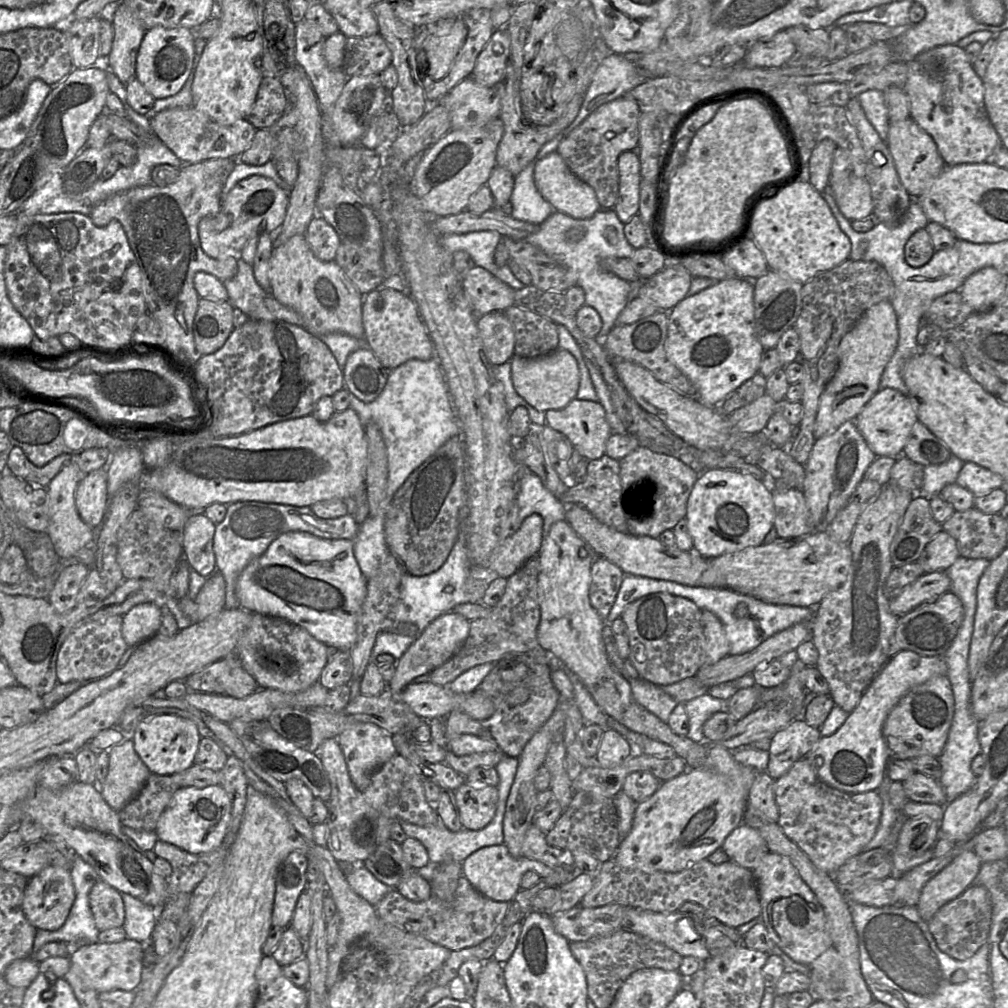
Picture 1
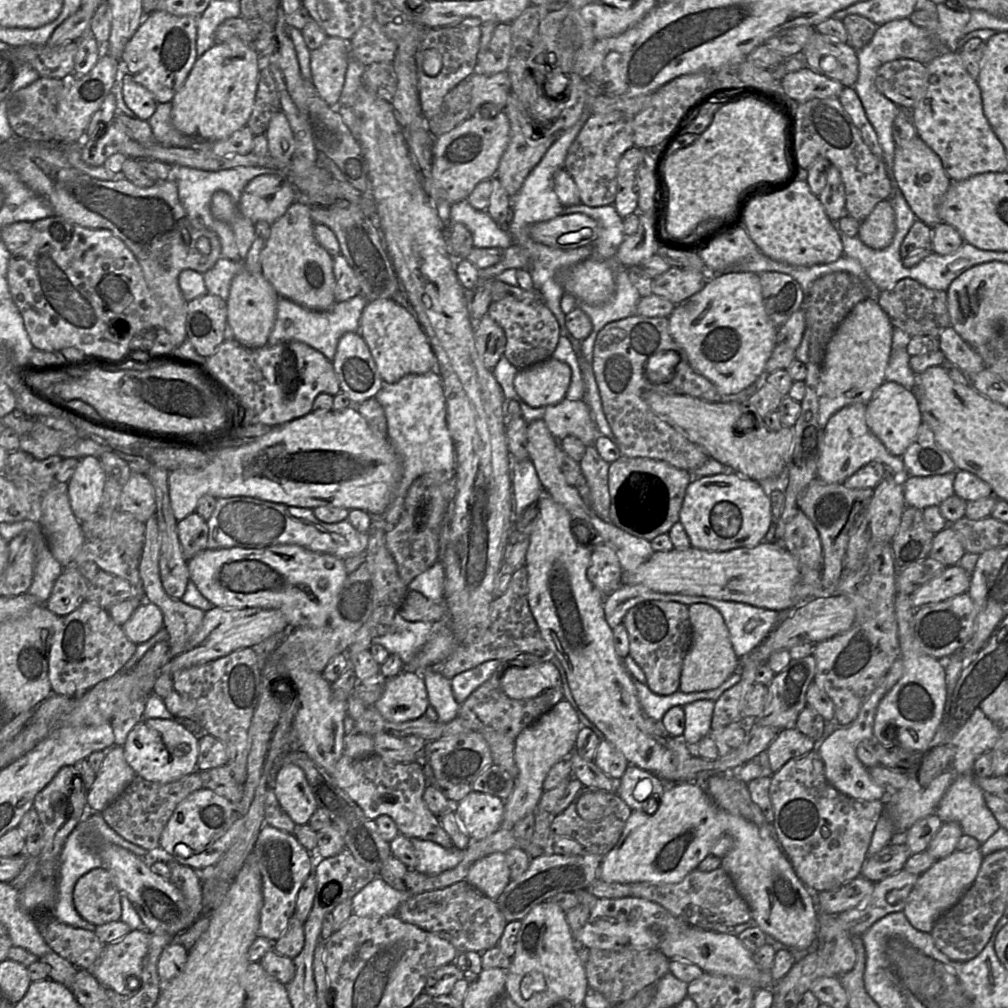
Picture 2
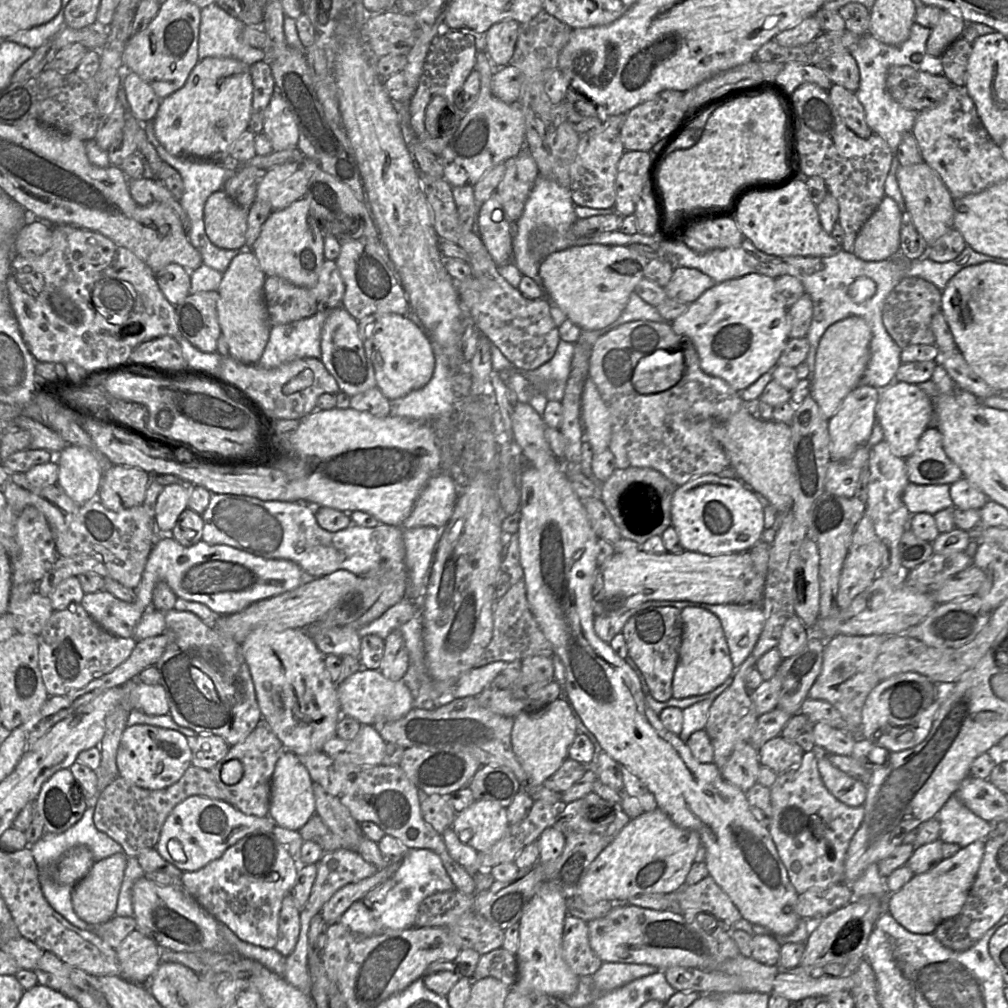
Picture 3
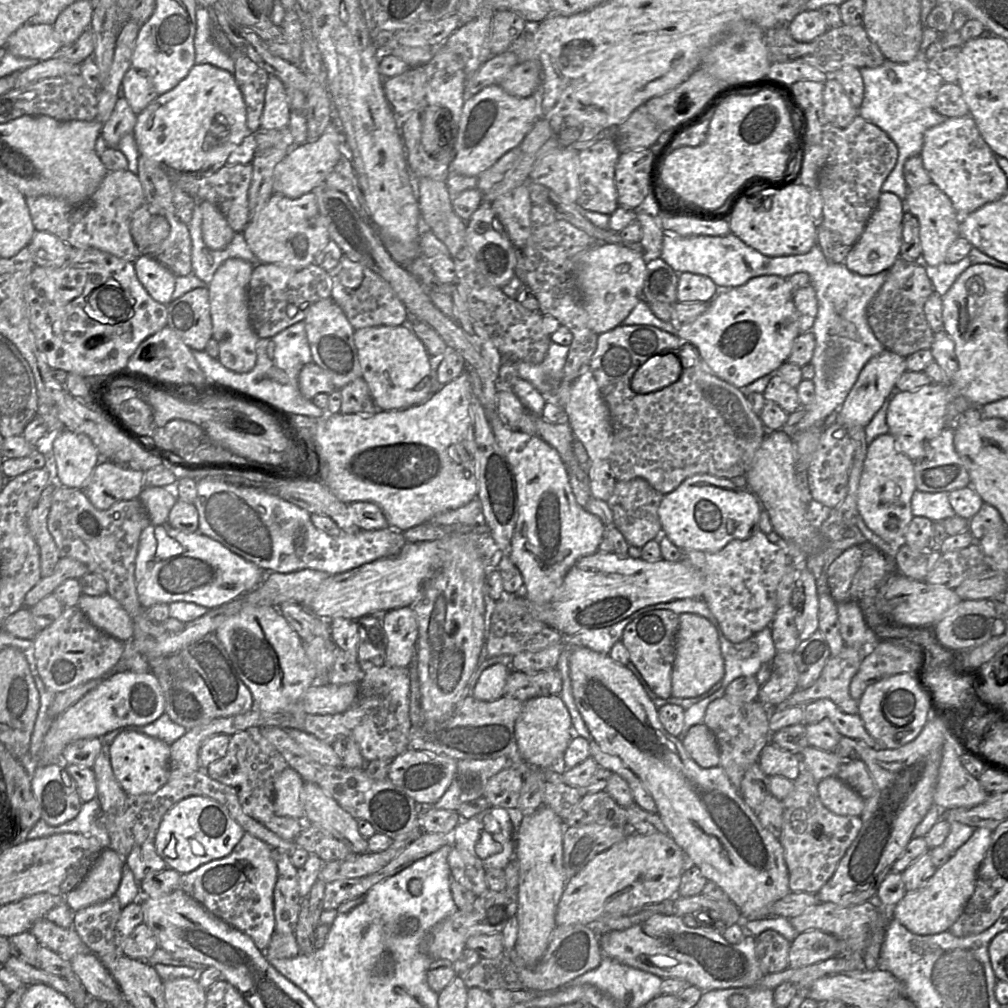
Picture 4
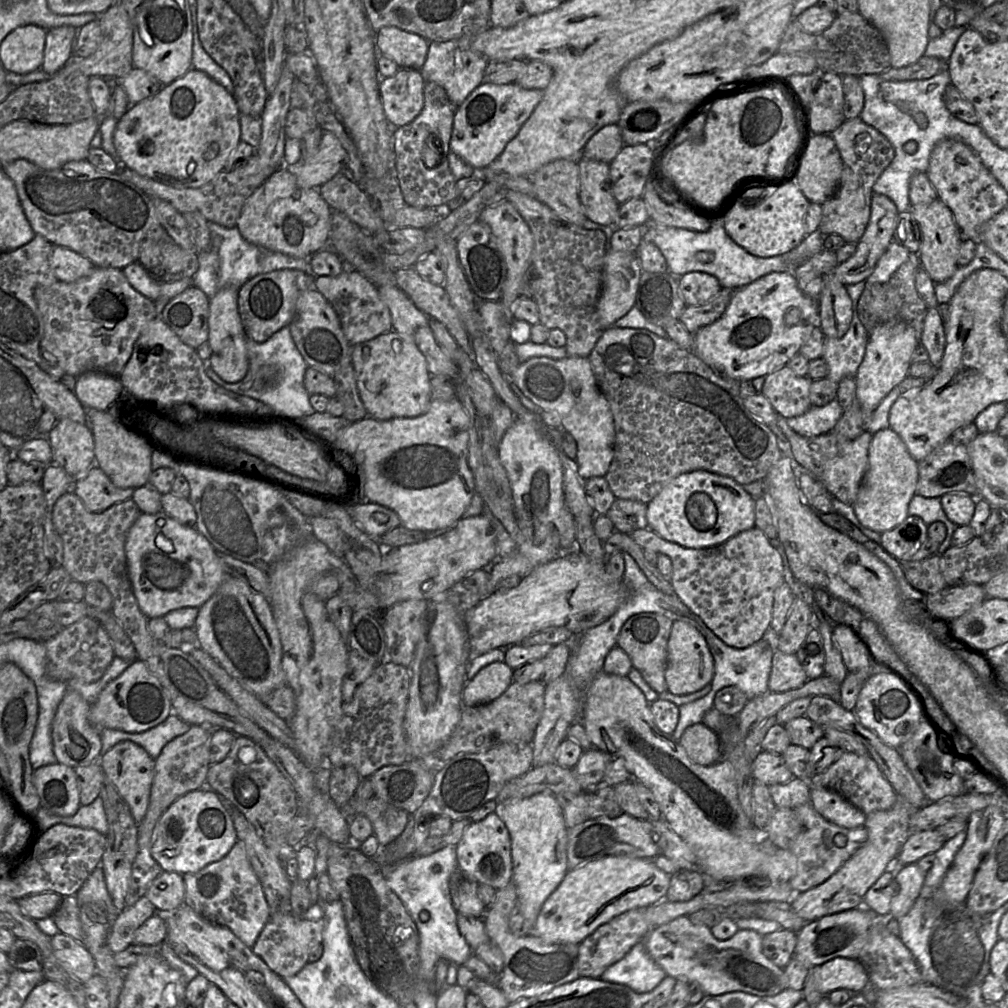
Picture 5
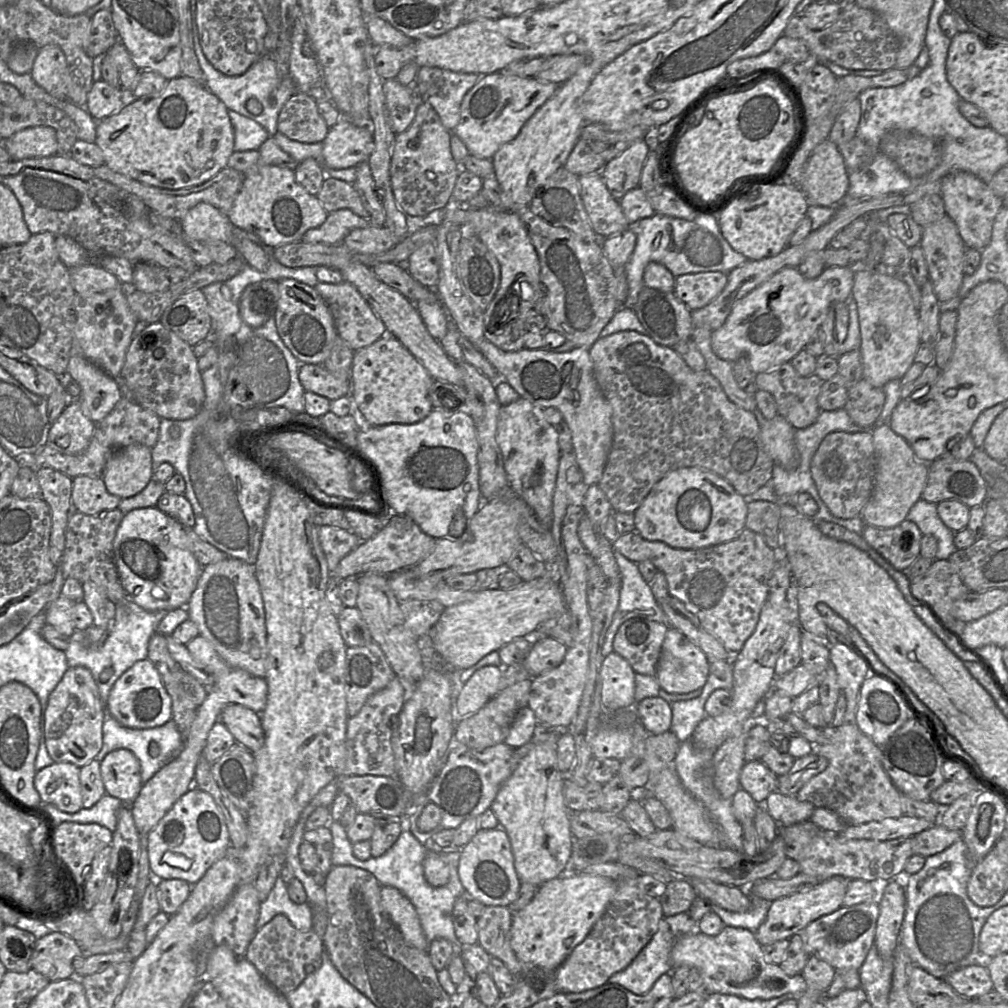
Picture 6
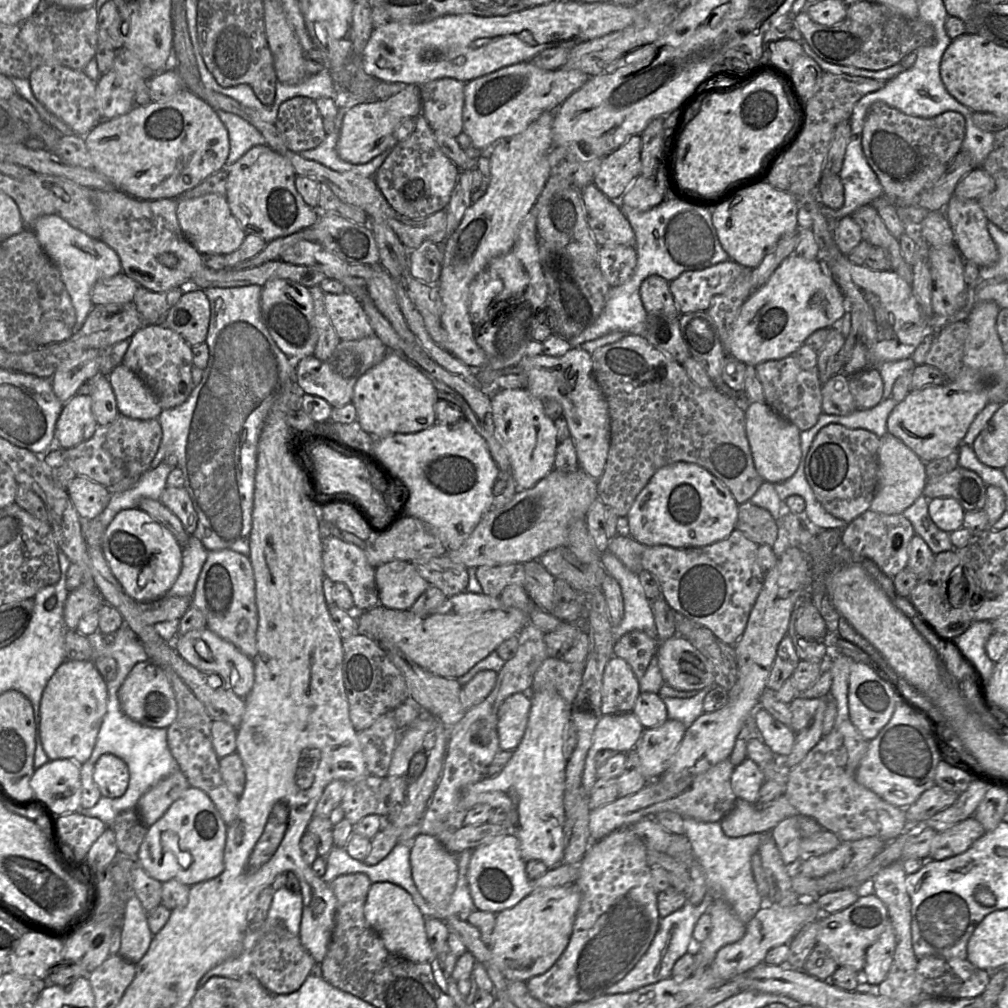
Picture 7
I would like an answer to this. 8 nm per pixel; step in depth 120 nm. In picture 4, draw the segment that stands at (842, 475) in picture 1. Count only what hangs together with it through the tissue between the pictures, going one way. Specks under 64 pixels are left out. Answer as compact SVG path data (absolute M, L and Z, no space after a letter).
M888 349L872 357L861 370L849 394L836 411L835 421L865 427L881 408L886 397L893 389L896 389L897 380L906 370L906 357Z

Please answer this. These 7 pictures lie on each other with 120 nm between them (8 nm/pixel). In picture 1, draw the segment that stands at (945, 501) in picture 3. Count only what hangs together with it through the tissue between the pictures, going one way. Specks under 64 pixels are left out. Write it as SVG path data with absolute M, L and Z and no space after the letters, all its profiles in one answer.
M951 455L950 458L939 465L929 465L923 469L923 482L916 496L922 496L930 500L939 495L948 484L955 483L964 461Z

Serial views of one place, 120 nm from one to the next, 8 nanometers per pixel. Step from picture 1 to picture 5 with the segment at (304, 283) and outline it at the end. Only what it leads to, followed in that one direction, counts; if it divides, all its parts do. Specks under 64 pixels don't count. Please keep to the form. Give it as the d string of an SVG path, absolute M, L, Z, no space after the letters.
M280 168L245 202L237 228L248 242L300 259L328 247L332 209L316 188L301 188L288 168Z

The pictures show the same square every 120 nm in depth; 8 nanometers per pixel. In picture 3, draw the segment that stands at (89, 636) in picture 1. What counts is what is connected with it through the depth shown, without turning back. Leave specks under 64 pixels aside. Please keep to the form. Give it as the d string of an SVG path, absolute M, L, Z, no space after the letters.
M81 603L55 611L38 636L39 668L49 696L69 694L111 672L127 660L137 643L134 637L122 638L101 628Z

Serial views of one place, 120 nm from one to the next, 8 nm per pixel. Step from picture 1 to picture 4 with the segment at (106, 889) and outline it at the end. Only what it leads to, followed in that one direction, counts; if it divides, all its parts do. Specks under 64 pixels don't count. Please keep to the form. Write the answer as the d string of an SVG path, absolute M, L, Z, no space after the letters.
M111 848L101 851L80 884L64 896L64 902L74 912L104 902L119 888L125 859Z

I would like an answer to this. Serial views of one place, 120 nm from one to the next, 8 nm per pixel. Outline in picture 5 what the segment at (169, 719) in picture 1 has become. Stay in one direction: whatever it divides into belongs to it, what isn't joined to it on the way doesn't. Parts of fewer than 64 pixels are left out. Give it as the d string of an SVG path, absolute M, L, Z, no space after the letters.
M124 740L115 744L100 757L99 764L105 777L113 783L121 797L128 804L134 821L139 825L149 805L155 759L151 758L138 744L130 740Z

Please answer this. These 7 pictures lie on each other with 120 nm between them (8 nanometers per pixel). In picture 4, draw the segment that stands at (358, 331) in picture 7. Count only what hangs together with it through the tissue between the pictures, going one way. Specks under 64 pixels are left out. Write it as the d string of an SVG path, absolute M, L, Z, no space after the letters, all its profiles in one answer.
M343 255L338 265L329 271L331 299L343 310L354 330L373 326L408 325L409 313L390 284L367 266Z

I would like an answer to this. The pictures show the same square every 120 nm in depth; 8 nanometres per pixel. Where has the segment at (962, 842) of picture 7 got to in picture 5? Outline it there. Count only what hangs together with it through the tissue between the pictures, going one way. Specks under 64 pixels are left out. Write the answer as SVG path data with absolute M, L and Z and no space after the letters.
M924 830L910 833L903 844L896 861L900 866L916 863L928 854L934 854L945 844L936 830Z

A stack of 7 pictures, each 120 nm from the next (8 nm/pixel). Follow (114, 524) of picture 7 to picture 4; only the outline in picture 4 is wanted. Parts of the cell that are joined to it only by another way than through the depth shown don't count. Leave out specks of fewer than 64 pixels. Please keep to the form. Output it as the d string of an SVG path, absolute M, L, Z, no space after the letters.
M168 522L163 525L151 523L141 532L135 564L135 582L139 603L145 610L156 604L169 606L181 601L215 609L241 594L253 591L266 577L265 570L199 532L185 533L171 527Z

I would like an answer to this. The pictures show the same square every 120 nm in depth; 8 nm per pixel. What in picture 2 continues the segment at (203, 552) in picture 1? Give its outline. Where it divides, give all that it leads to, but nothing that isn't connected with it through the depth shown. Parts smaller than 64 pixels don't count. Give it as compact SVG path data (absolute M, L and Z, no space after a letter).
M196 512L177 523L179 542L186 560L207 548L208 531L207 522Z

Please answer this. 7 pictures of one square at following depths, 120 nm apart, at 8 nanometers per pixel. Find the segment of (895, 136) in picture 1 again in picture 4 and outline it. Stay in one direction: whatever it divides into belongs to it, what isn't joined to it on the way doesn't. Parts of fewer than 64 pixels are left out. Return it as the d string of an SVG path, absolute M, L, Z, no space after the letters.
M932 182L916 189L908 189L908 211L917 219L921 243L921 262L926 266L938 266L946 262L946 253L951 244L960 237L960 215L949 197Z

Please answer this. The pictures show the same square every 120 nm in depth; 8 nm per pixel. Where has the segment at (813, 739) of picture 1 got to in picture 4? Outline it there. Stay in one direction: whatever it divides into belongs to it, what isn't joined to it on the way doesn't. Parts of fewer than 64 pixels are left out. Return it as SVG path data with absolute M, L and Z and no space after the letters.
M772 742L766 744L759 756L759 765L768 776L779 775L795 780L801 769L801 759L798 754L782 749Z

